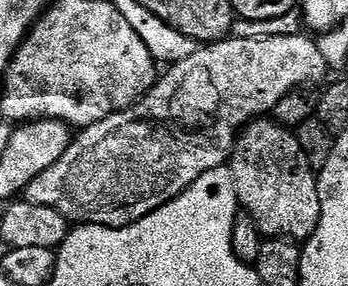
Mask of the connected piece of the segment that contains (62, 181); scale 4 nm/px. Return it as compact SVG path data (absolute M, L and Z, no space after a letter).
M231 35L224 41L215 41L206 43L196 51L190 59L184 59L183 62L171 64L159 76L158 80L146 96L138 101L132 107L128 107L119 113L108 115L108 119L104 119L95 125L85 126L81 130L82 134L77 134L76 140L70 144L68 151L64 151L64 155L60 155L60 159L56 159L56 163L52 163L52 167L48 167L48 171L44 171L44 175L40 175L34 182L26 188L24 194L25 200L36 203L37 205L48 205L53 209L60 210L67 217L73 216L75 213L82 223L93 223L96 225L131 225L134 221L139 221L148 216L152 211L156 211L164 203L168 203L172 199L176 199L188 187L192 187L192 183L196 183L196 179L200 179L200 175L204 175L208 171L212 171L216 167L227 164L231 159L230 152L235 152L236 146L240 141L240 131L245 130L246 126L255 119L265 118L267 115L273 114L274 108L280 103L280 99L287 97L289 93L299 92L309 81L318 81L328 72L328 66L324 55L321 54L317 40L309 41L306 37L238 37L239 35Z

